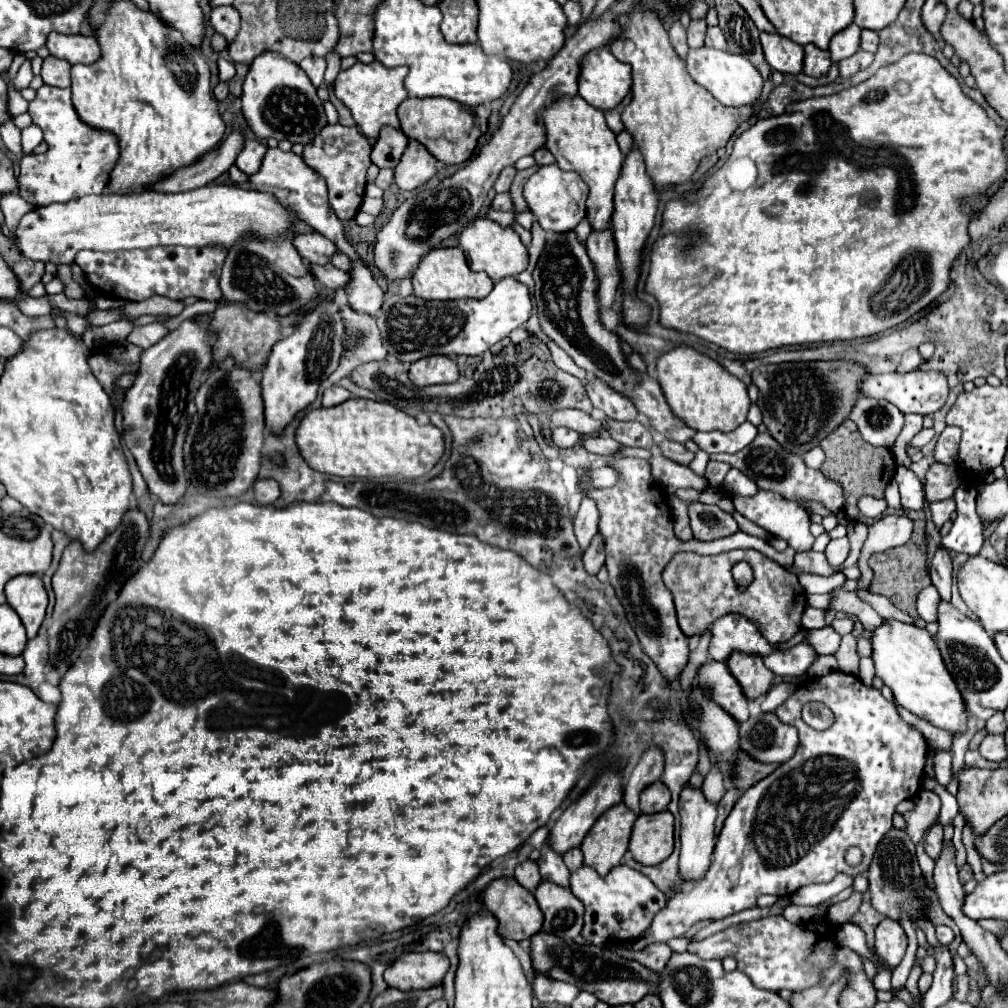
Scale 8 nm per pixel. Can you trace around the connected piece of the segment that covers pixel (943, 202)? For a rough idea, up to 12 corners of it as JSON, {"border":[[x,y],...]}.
{"border":[[908,54],[666,204],[644,292],[736,354],[946,290],[1002,136]]}

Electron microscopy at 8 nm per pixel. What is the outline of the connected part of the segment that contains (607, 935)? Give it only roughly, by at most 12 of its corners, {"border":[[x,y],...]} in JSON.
{"border":[[584,864],[570,890],[586,906],[584,940],[638,940],[666,904],[624,864],[604,878]]}

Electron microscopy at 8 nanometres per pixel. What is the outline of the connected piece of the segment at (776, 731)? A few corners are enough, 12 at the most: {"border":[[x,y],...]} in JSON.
{"border":[[776,714],[740,724],[740,750],[762,764],[792,758],[798,732]]}

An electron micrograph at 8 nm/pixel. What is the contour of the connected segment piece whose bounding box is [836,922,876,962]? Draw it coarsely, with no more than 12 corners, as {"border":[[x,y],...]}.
{"border":[[854,924],[836,928],[838,946],[876,962],[868,952],[864,932]]}

